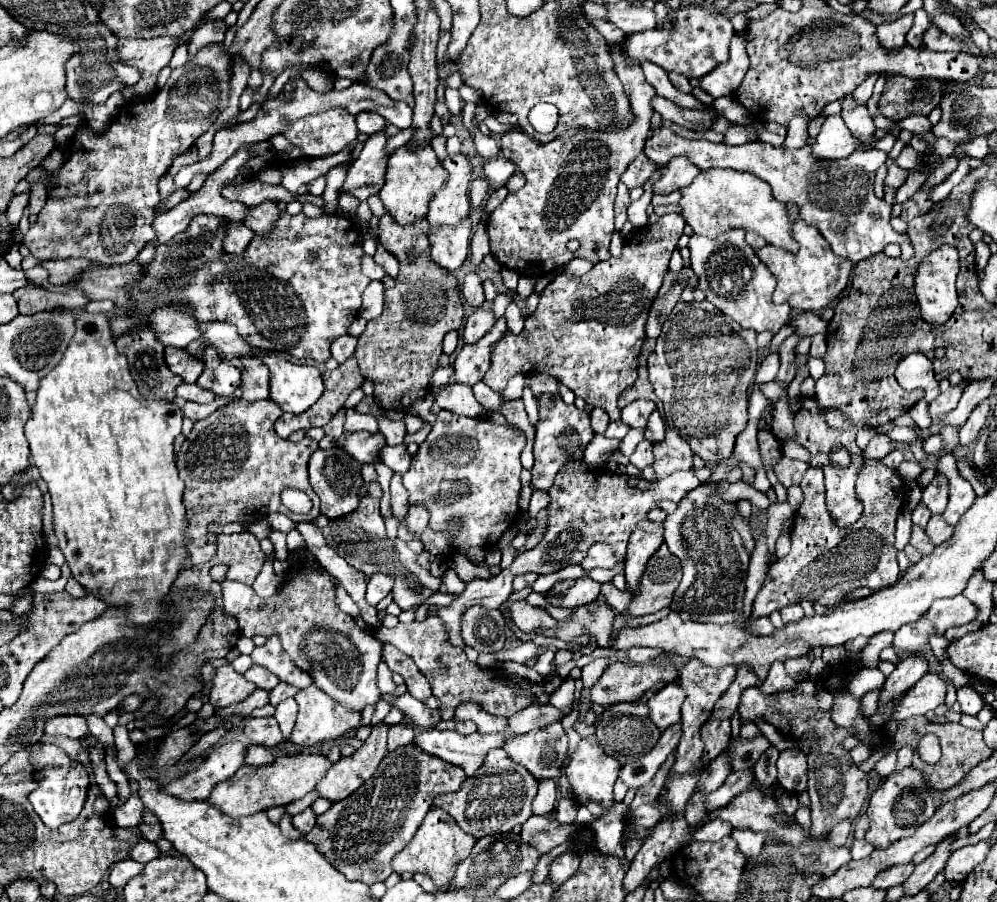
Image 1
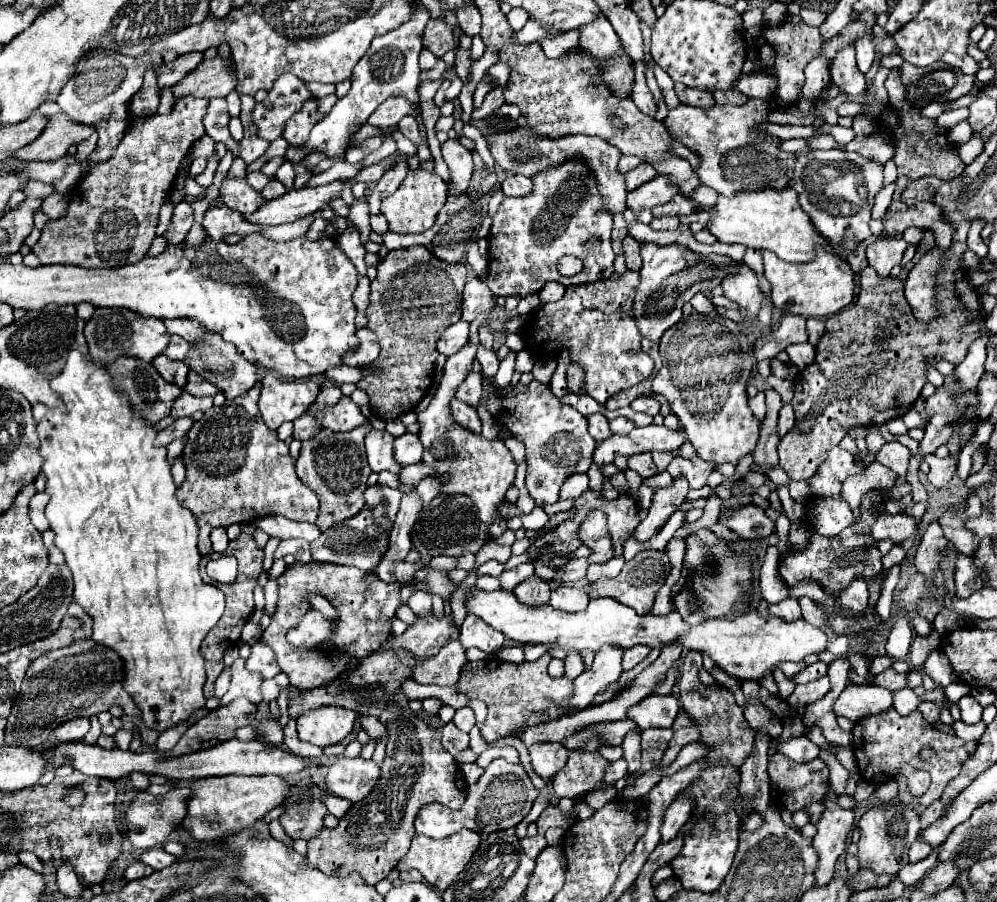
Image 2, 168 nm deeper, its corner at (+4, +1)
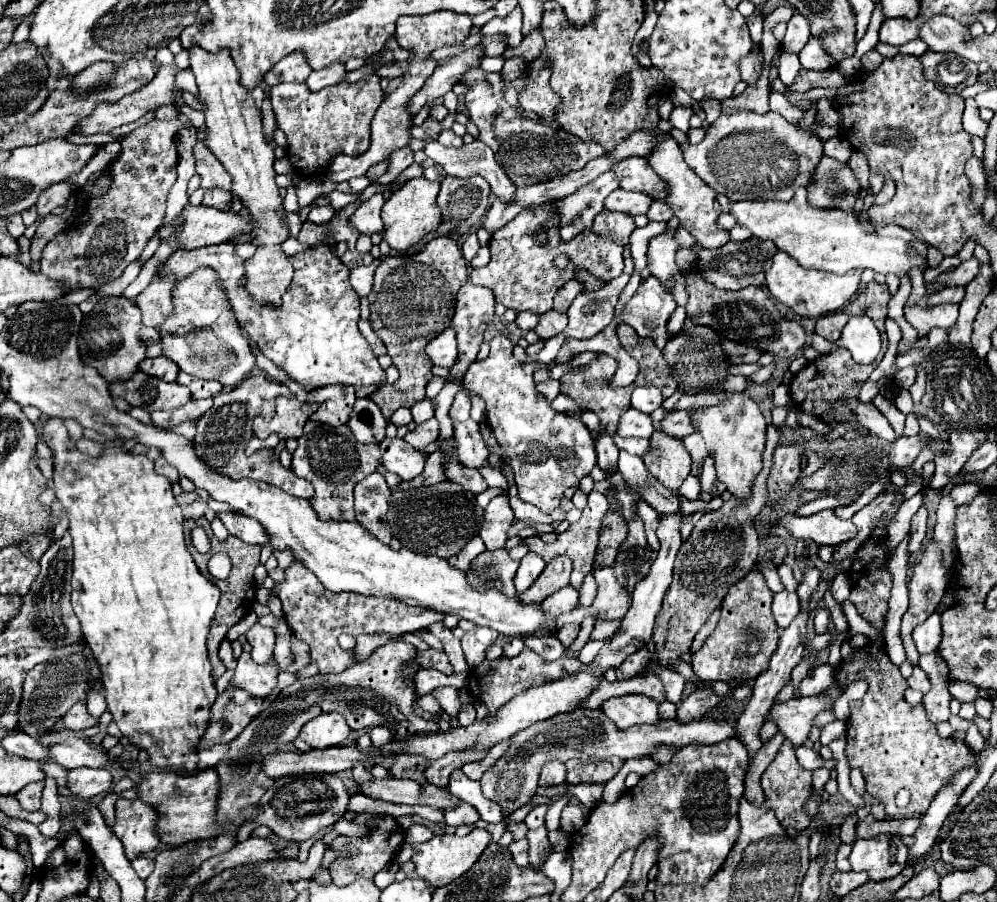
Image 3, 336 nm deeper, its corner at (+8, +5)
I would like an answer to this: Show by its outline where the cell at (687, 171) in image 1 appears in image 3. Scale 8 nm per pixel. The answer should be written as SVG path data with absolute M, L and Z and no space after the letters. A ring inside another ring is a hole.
M616 188L604 200L604 208L608 212L622 212L622 214L630 214L630 216L646 214L650 204L652 204L652 198L646 198L646 194L642 194L642 192L626 192L622 188Z

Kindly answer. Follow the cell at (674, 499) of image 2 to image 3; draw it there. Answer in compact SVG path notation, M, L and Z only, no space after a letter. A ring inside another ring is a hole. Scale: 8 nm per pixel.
M658 428L650 436L650 450L642 458L652 476L658 478L668 490L678 490L690 474L692 458L682 446L682 440L670 438L670 434L662 434Z

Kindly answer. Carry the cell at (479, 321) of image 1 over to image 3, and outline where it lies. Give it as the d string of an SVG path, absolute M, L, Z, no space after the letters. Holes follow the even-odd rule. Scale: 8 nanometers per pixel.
M446 328L444 332L440 332L434 340L430 340L430 344L426 346L426 352L428 352L428 356L430 356L430 360L432 360L434 366L450 368L454 364L456 354L458 354L454 330Z

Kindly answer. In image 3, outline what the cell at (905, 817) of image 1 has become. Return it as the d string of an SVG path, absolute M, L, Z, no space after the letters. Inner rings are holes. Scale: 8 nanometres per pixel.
M880 834L870 840L854 842L850 864L856 872L866 872L870 882L882 882L898 876L908 858L908 848L902 844L900 836Z

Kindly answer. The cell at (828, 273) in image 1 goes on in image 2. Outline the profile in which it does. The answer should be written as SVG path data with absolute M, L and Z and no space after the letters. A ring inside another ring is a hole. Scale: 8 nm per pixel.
M818 246L812 262L806 264L788 264L772 254L770 250L762 250L764 260L764 276L772 284L772 304L784 312L798 314L804 318L828 318L840 310L844 310L854 296L854 272L848 262L838 256L826 252L826 248Z

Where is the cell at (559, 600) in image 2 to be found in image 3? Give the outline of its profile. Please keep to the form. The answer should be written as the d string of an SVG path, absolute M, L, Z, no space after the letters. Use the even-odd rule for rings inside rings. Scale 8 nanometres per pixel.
M572 586L560 588L556 594L548 596L544 602L544 610L546 614L564 614L570 612L578 606L578 590L574 590Z

